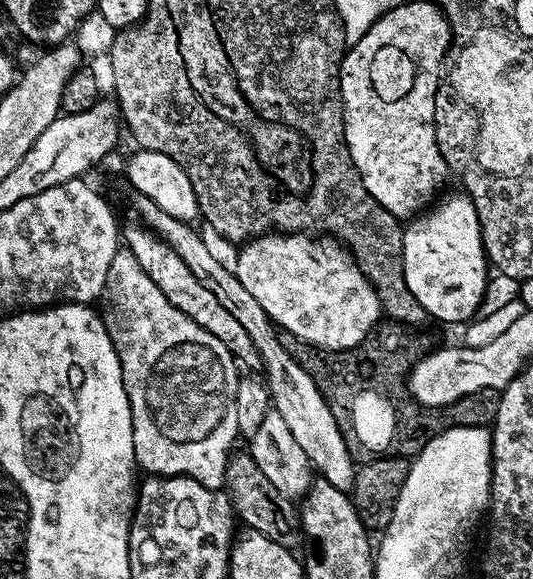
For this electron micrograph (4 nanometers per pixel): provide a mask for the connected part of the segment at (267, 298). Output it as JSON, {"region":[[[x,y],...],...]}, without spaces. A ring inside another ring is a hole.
{"region":[[[267,233],[241,244],[239,264],[234,274],[240,285],[260,301],[260,309],[268,313],[270,322],[296,338],[324,350],[348,350],[365,340],[379,326],[383,314],[376,289],[366,280],[354,256],[333,237],[315,237],[310,233]]]}

